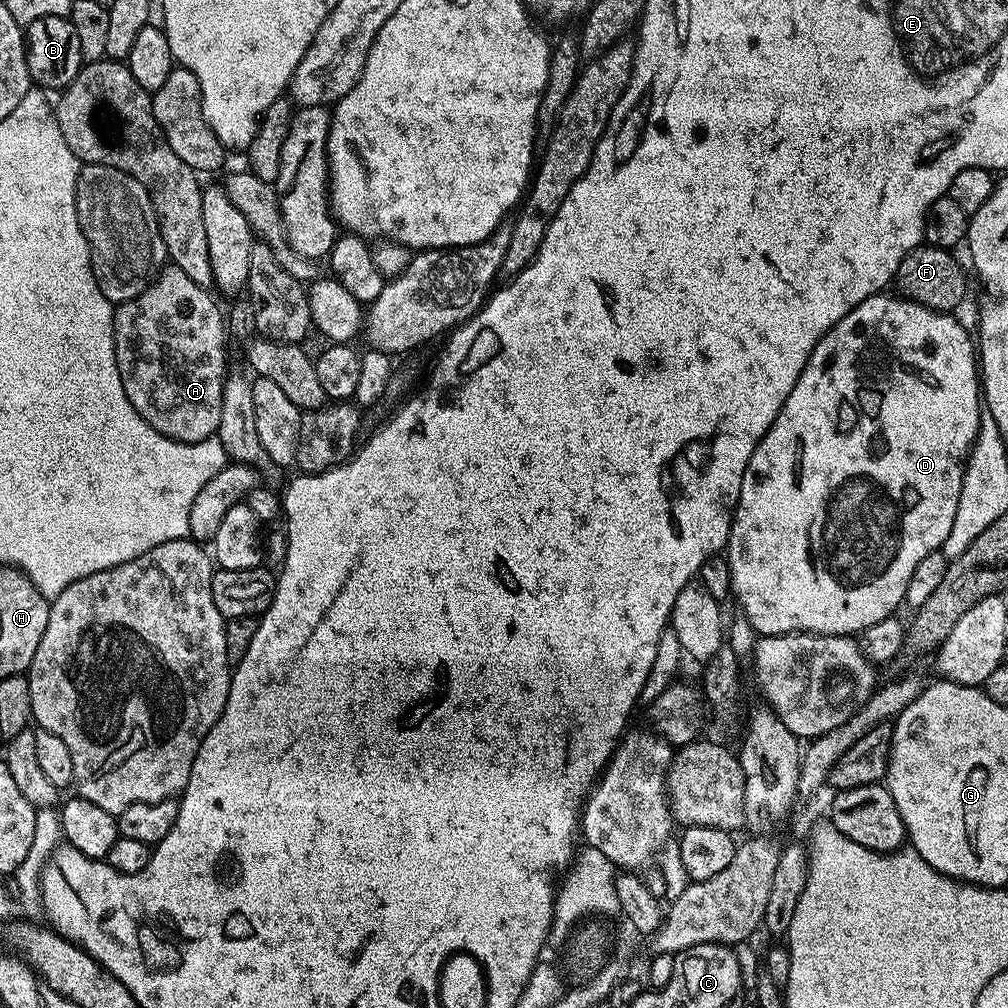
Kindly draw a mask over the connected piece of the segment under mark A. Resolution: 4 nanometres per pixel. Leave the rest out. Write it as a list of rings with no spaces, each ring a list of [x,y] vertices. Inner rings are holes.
[[[164,266],[142,294],[115,305],[112,313],[118,374],[122,378],[122,390],[126,390],[126,398],[130,398],[130,406],[134,406],[158,434],[183,444],[197,444],[215,436],[222,413],[226,320],[211,295],[209,289],[198,286],[183,270]]]

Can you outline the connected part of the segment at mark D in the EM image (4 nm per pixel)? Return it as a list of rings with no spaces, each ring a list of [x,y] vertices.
[[[877,294],[866,298],[858,306],[854,306],[854,310],[850,310],[850,314],[846,314],[846,318],[838,321],[820,339],[818,346],[814,346],[814,350],[810,354],[798,382],[794,382],[794,390],[790,390],[790,398],[786,398],[778,418],[774,418],[774,422],[762,438],[762,442],[758,442],[754,454],[750,454],[746,474],[742,474],[742,490],[736,503],[736,511],[732,513],[732,529],[728,535],[726,559],[732,575],[732,596],[734,600],[740,603],[739,611],[749,620],[754,632],[760,636],[784,636],[787,632],[814,632],[818,636],[852,636],[866,631],[870,626],[874,626],[874,622],[882,622],[887,616],[891,616],[897,611],[896,607],[901,607],[904,604],[906,586],[910,586],[910,578],[914,575],[914,569],[918,567],[918,562],[922,562],[922,558],[926,558],[926,554],[941,551],[946,542],[946,534],[950,534],[950,526],[954,526],[954,513],[958,511],[958,498],[962,494],[964,465],[969,452],[972,451],[972,444],[976,441],[982,415],[982,380],[978,375],[978,348],[973,337],[971,340],[968,337],[967,330],[955,320],[957,318],[955,315],[947,312],[935,312],[926,306],[916,304],[913,300],[903,299],[896,294],[888,295]]]

